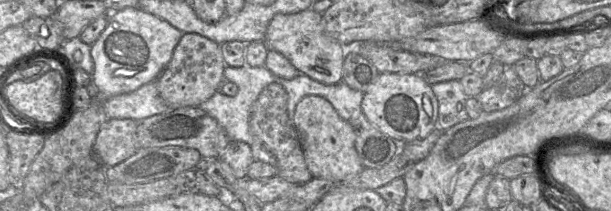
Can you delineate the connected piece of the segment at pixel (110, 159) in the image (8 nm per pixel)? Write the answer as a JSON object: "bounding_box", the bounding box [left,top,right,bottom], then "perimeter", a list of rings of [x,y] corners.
{"bounding_box":[93,119,138,166],"perimeter":[[[108,119],[101,126],[93,153],[104,166],[115,166],[138,150],[138,125],[134,119]]]}

